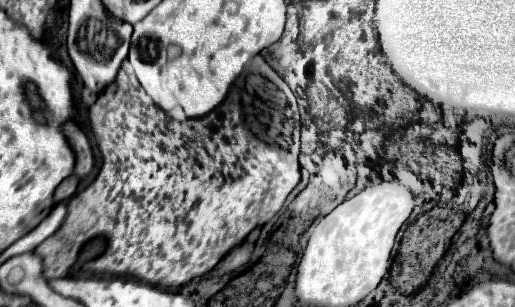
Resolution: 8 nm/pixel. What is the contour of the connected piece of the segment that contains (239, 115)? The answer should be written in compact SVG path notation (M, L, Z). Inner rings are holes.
M255 56L245 66L245 76L243 72L237 76L227 98L201 118L173 120L155 106L137 78L125 74L99 94L97 102L89 108L89 122L103 154L103 166L97 178L69 200L69 212L61 230L35 248L35 254L43 260L47 280L65 278L79 264L81 270L129 276L163 288L179 288L211 272L253 228L271 220L301 180L297 160L301 130L297 100L285 80L261 56ZM257 124L267 126L263 128L261 140L273 136L273 146L281 148L295 144L295 156L275 150L255 162L243 164L243 126L259 134Z

